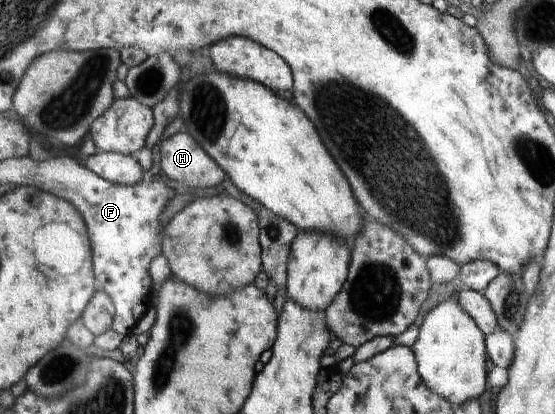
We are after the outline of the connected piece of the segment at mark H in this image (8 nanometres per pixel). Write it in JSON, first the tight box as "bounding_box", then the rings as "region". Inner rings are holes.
{"bounding_box":[159,129,227,191],"region":[[[182,129],[160,144],[159,165],[172,180],[182,182],[189,191],[194,188],[212,188],[227,174],[208,153]]]}

